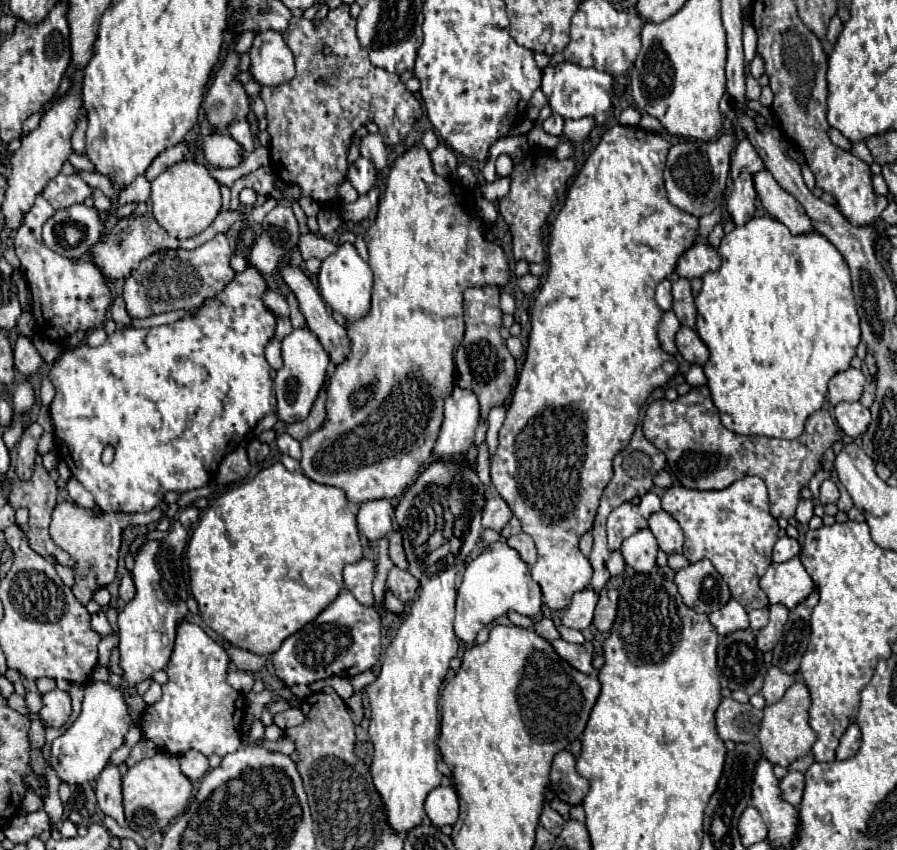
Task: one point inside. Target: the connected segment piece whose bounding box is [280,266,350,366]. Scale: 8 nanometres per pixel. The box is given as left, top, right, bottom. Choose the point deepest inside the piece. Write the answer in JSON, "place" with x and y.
{"place":[334,338]}

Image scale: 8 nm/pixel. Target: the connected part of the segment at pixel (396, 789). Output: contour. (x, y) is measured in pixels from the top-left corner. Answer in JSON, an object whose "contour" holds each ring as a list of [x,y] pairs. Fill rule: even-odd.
{"contour":[[[480,506],[472,510],[472,526],[464,526],[464,546],[456,554],[456,566],[440,570],[440,574],[424,574],[418,566],[410,566],[410,572],[420,580],[420,596],[412,604],[410,614],[404,618],[394,640],[386,648],[378,678],[366,686],[370,698],[370,740],[374,744],[374,758],[370,774],[374,788],[378,790],[392,830],[408,832],[416,828],[424,818],[424,800],[430,790],[440,786],[442,774],[436,768],[438,760],[438,694],[448,672],[448,662],[458,652],[458,638],[454,634],[454,600],[456,578],[460,562],[476,552],[480,540]]]}

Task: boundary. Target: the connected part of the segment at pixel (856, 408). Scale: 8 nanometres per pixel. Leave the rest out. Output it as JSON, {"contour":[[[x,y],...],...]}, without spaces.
{"contour":[[[842,402],[834,408],[836,422],[846,436],[858,438],[870,424],[870,410],[860,402]]]}

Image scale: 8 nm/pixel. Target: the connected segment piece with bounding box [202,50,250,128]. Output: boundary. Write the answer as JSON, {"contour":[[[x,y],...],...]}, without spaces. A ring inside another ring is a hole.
{"contour":[[[230,50],[224,66],[218,70],[212,86],[204,96],[206,118],[212,128],[226,128],[230,122],[244,120],[250,110],[248,94],[244,86],[236,82],[238,74],[238,56]]]}

